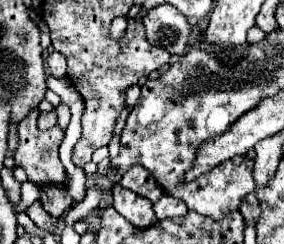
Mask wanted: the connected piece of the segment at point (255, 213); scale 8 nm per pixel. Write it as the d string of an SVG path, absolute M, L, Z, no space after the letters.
M251 192L249 196L245 196L243 204L239 206L239 212L245 218L245 224L255 224L259 218L259 200L255 196L255 192Z

